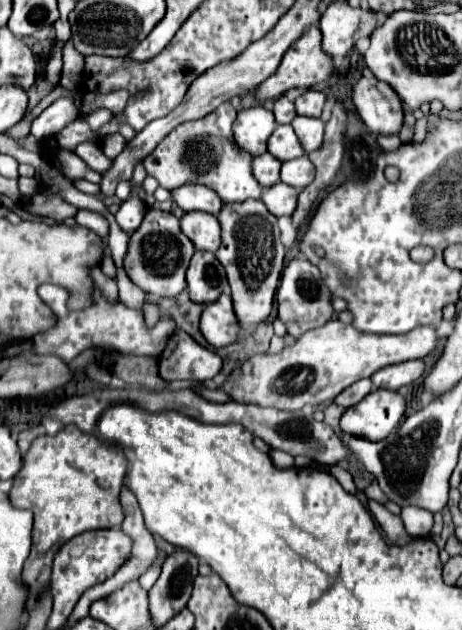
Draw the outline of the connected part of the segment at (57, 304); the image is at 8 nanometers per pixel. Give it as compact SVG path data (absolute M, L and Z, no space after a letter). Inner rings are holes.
M49 283L41 285L39 297L55 311L57 325L43 333L37 333L33 337L35 353L39 353L39 355L51 353L51 355L61 357L67 363L71 363L81 351L85 351L89 347L109 347L117 353L127 353L127 355L159 355L165 349L169 333L173 333L173 329L175 329L175 323L169 319L159 321L153 329L149 329L145 325L141 311L127 309L123 303L111 305L105 297L101 297L99 289L95 289L95 295L93 295L95 305L81 309L81 311L73 311L73 309L69 311L69 307L67 307L69 293L59 285L49 285Z

